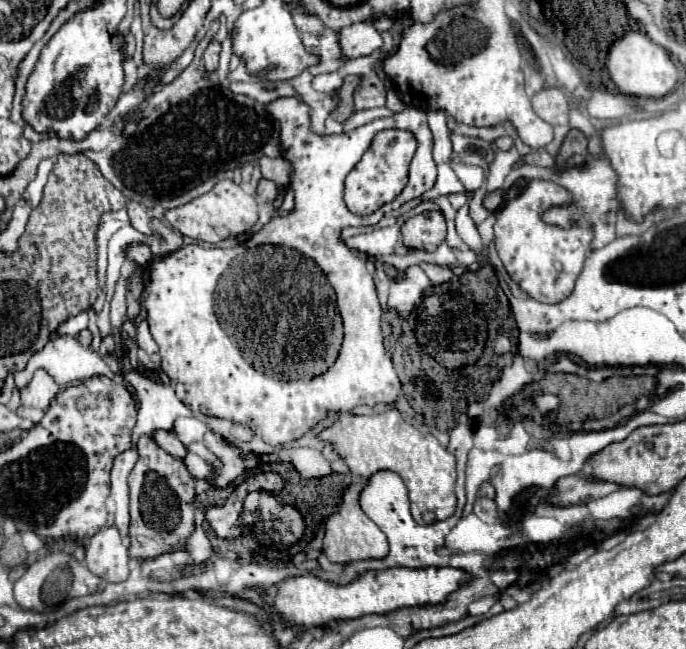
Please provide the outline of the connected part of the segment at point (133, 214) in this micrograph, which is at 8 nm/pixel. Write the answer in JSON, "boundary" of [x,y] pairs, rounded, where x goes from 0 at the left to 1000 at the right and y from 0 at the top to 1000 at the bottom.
{"boundary":[[[190,310],[187,313],[187,334],[190,334],[190,344],[192,344],[195,353],[201,353],[207,359],[222,359],[222,353],[219,353],[219,334],[216,334],[213,319],[207,319],[198,310]]]}

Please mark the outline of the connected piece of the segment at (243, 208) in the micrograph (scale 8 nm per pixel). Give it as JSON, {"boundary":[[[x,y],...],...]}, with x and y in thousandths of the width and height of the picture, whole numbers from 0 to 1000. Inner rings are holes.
{"boundary":[[[324,276],[303,297],[280,307],[277,313],[239,325],[239,334],[268,365],[315,378],[329,365],[344,365],[362,356],[376,341],[376,313],[370,300],[353,294],[347,282],[341,282],[338,276]]]}

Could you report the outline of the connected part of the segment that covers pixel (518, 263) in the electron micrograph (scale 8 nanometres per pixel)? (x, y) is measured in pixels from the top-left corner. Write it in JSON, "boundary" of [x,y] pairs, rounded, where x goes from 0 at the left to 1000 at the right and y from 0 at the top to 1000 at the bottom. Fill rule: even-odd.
{"boundary":[[[776,276],[752,307],[729,322],[720,344],[720,374],[741,424],[758,439],[767,455],[790,467],[813,467],[834,451],[837,433],[845,424],[851,399],[863,384],[863,350],[851,350],[843,344],[831,350],[813,350],[799,347],[790,337],[793,325],[805,319],[828,319],[834,313],[837,304],[828,291],[805,279]]]}

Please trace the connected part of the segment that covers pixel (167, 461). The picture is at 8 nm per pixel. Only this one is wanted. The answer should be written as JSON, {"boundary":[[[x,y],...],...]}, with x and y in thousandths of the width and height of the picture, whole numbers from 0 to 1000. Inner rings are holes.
{"boundary":[[[207,670],[198,683],[201,710],[187,735],[190,750],[190,858],[192,861],[216,861],[230,858],[236,852],[254,849],[268,843],[271,831],[283,815],[283,735],[277,732],[274,720],[265,707],[248,704],[239,692],[227,686],[222,670]]]}

